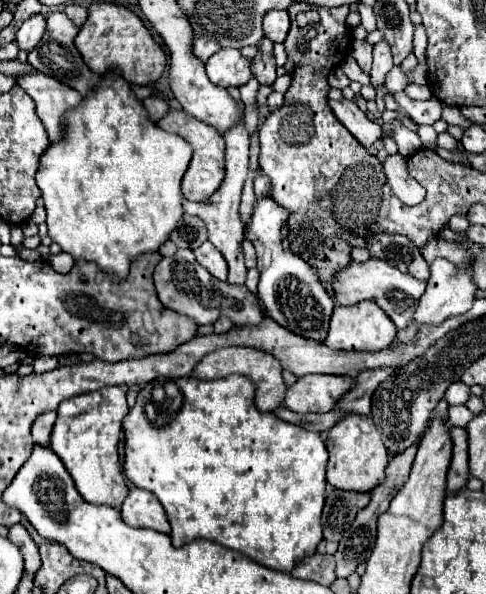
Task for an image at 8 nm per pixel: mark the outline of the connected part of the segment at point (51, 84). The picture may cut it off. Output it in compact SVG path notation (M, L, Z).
M32 70L18 74L16 84L34 100L36 114L42 120L50 142L58 142L62 136L62 116L66 110L78 106L82 96L52 76Z

